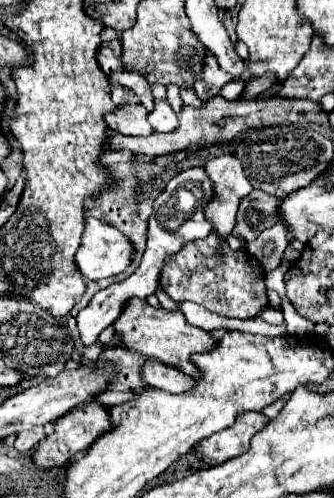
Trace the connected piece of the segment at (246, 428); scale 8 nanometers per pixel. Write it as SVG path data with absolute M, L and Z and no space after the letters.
M247 411L235 419L235 423L207 439L203 443L197 443L195 455L207 463L207 465L219 465L227 459L233 459L247 451L249 439L261 431L263 425L267 425L267 417L257 411Z

